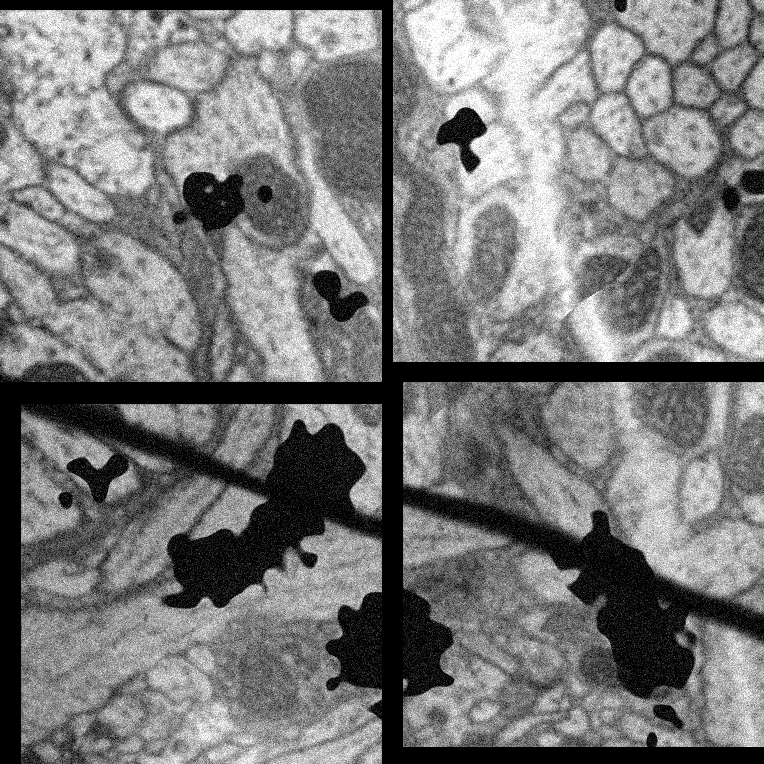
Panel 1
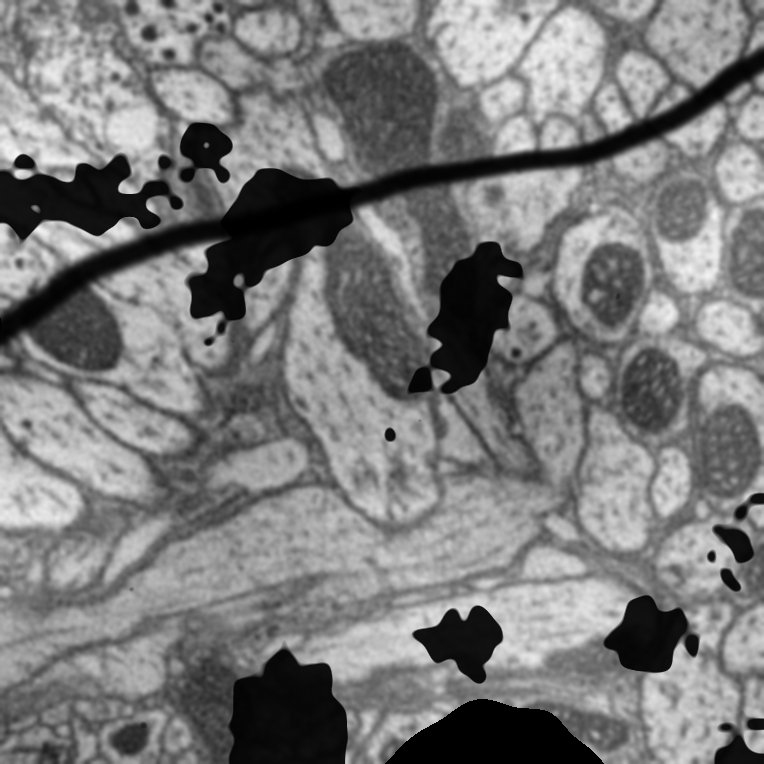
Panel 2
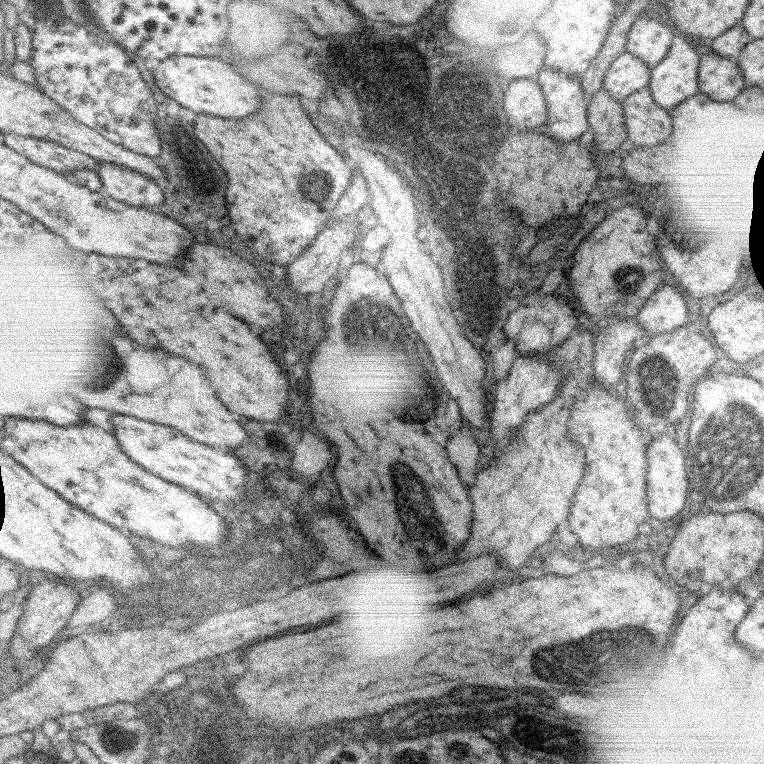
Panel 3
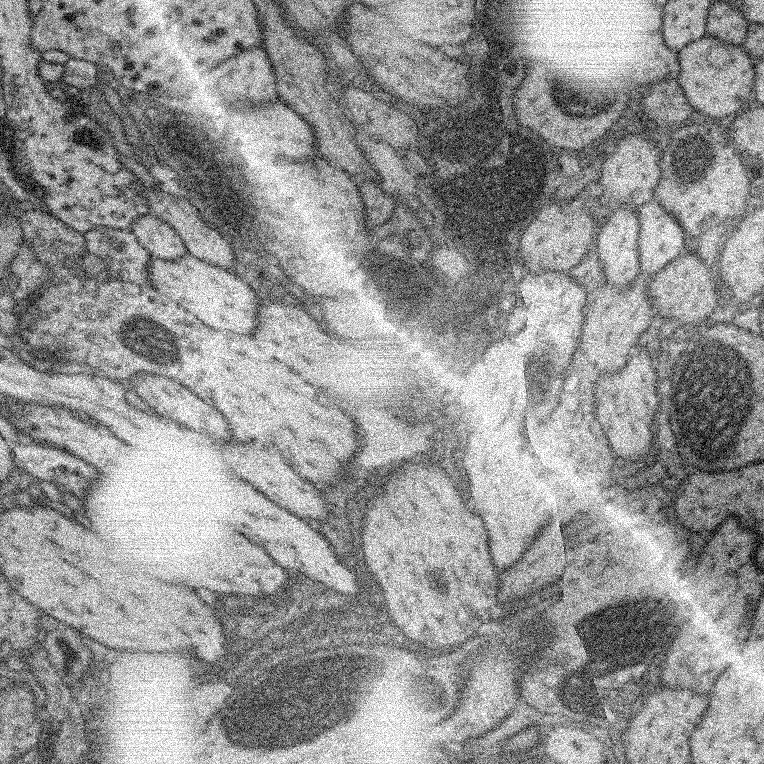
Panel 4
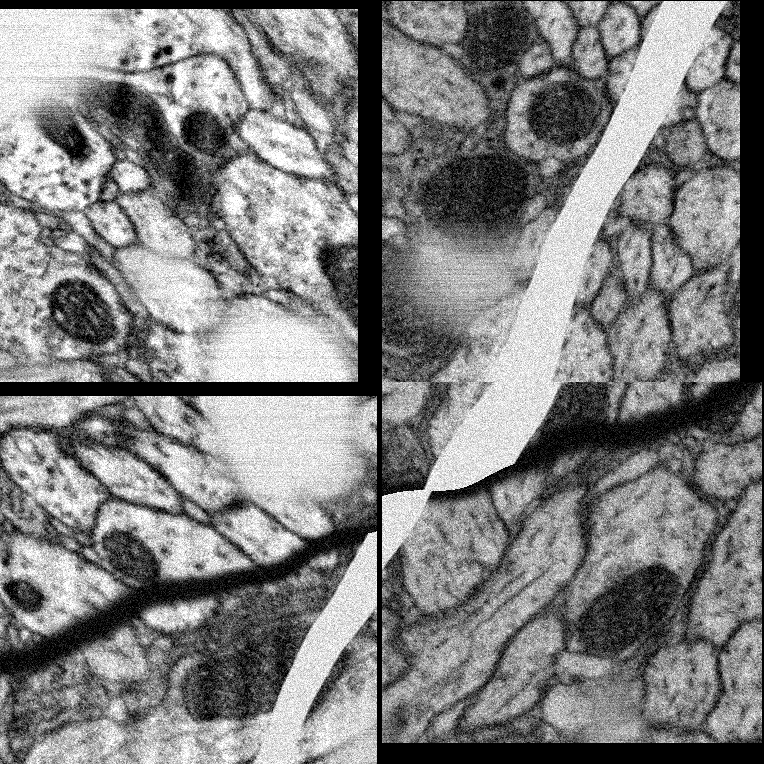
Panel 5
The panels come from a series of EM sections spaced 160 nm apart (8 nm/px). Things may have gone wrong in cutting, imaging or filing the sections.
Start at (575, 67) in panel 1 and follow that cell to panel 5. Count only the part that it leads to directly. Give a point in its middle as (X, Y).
(619, 30)

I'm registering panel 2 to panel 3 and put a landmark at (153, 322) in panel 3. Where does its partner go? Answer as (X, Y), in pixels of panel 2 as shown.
(143, 293)

